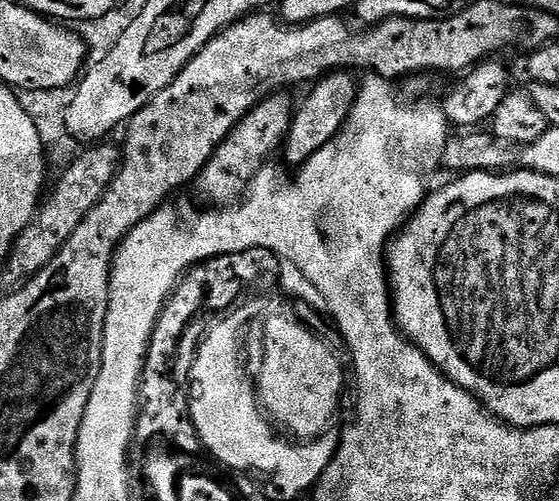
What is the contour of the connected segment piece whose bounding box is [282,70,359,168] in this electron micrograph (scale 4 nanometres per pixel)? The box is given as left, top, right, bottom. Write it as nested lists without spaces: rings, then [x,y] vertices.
[[[346,70],[329,72],[311,87],[313,89],[310,94],[293,113],[291,130],[288,131],[282,146],[282,156],[284,152],[287,162],[293,168],[299,168],[306,163],[343,128],[349,114],[352,113],[359,92],[359,83],[353,76],[353,73]]]

